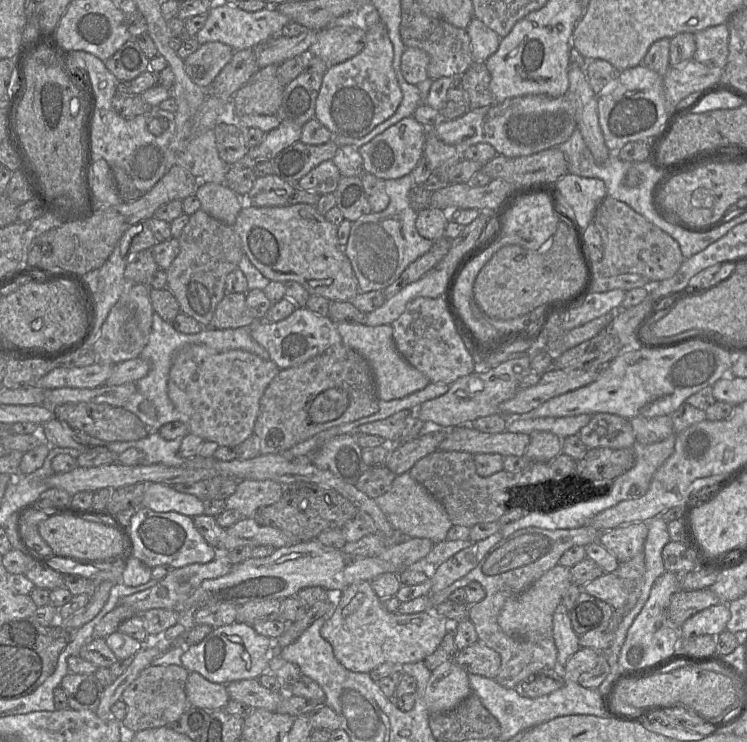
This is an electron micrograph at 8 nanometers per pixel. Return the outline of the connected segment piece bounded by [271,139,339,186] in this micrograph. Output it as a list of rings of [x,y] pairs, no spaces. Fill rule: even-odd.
[[[333,139],[325,144],[295,142],[282,150],[271,162],[274,174],[292,185],[324,161],[332,160],[339,146]]]

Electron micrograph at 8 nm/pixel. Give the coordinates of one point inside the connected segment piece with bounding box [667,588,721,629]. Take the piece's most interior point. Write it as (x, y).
(684, 603)

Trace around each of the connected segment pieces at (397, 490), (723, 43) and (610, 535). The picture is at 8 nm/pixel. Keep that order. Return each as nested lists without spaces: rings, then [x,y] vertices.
[[[409,472],[397,475],[390,489],[374,500],[391,526],[406,538],[426,538],[436,544],[446,540],[453,526],[443,506]]]
[[[727,23],[694,33],[696,51],[693,59],[707,66],[725,68],[728,59],[729,27]]]
[[[637,521],[600,532],[597,541],[612,552],[621,563],[644,551],[647,535],[647,522]]]

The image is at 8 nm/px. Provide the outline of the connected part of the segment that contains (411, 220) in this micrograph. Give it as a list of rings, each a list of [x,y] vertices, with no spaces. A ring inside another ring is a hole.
[[[412,173],[398,179],[385,180],[385,189],[390,197],[388,207],[381,212],[363,215],[352,222],[344,252],[357,277],[359,293],[383,291],[434,244],[434,241],[422,237],[417,231],[418,212],[411,207],[409,201],[409,191],[413,184]]]

